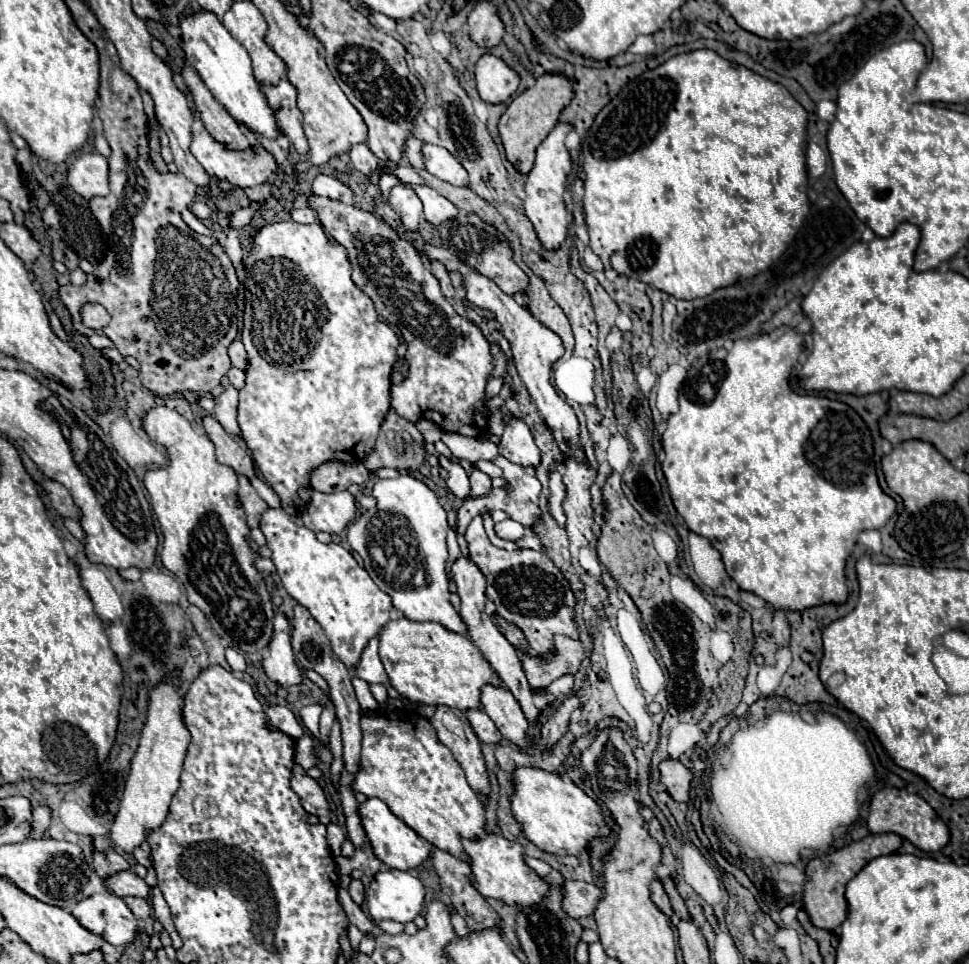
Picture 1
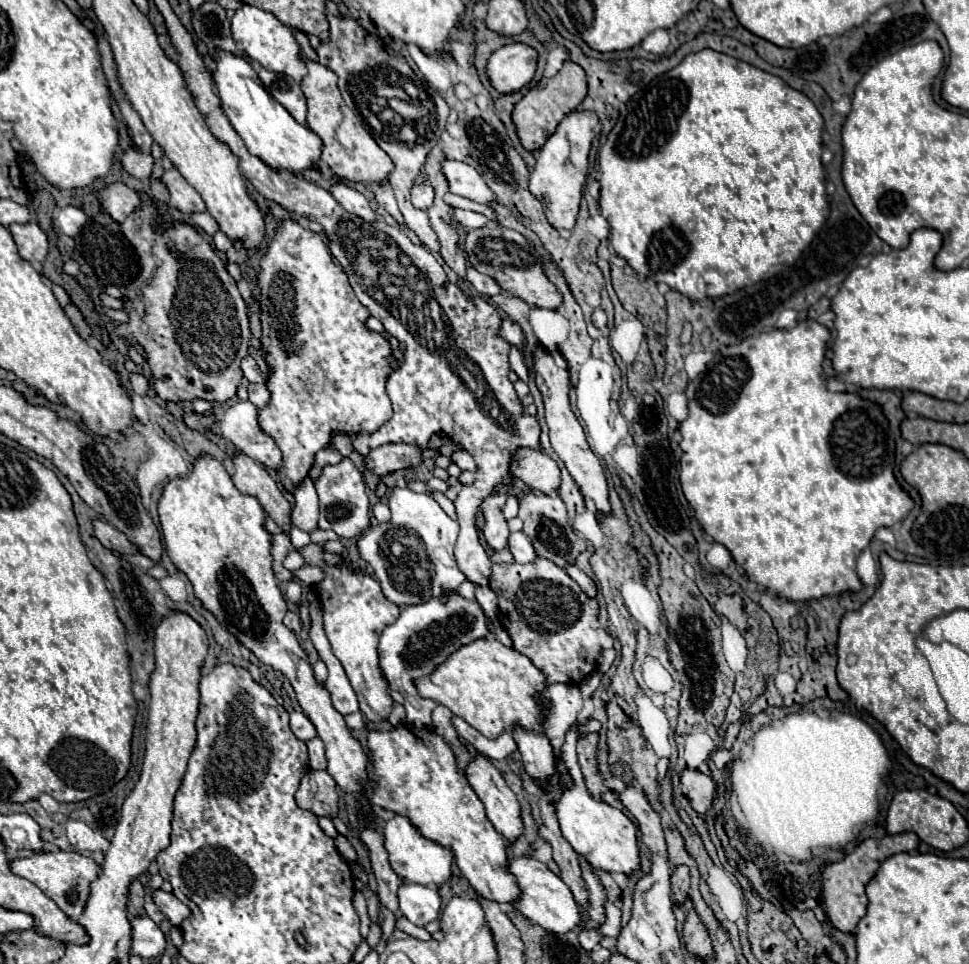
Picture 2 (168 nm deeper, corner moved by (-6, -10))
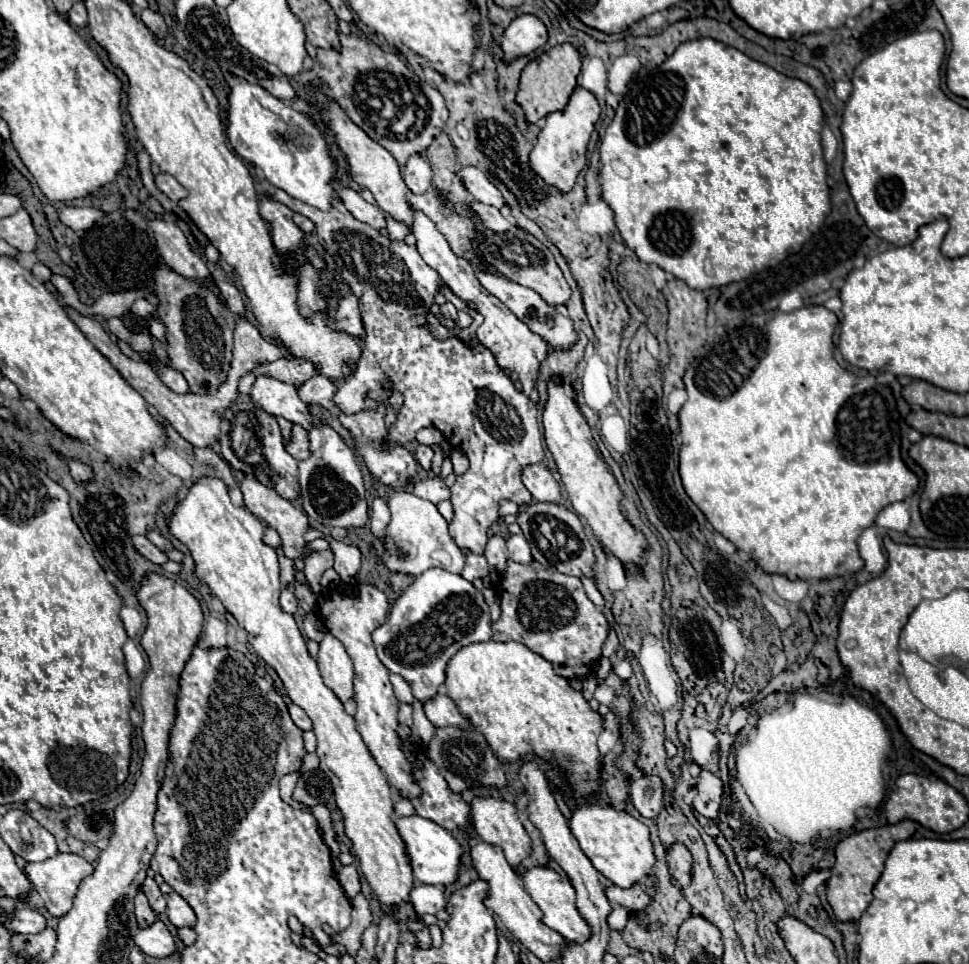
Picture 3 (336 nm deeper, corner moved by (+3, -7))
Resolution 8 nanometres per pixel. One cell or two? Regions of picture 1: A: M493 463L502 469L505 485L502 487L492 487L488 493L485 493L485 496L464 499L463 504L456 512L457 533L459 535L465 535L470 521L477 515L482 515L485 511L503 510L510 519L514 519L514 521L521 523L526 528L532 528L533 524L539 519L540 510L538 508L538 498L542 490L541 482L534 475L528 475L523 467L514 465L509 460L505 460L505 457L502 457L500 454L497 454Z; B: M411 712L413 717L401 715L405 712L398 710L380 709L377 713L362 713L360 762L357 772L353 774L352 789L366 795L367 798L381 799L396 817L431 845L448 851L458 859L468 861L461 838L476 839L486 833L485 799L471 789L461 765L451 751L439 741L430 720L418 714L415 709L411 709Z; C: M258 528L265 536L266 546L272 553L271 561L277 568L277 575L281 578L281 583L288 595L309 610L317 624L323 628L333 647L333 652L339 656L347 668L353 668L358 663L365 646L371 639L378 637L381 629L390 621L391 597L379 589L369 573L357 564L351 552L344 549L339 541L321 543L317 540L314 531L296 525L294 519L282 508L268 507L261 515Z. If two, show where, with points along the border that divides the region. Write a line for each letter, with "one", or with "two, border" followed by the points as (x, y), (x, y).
A: one
B: one
C: one

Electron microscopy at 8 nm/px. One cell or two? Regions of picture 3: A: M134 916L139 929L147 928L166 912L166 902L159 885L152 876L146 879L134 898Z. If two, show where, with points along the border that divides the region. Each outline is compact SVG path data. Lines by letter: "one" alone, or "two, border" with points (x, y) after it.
A: two, border (141, 889), (149, 907), (157, 915)

